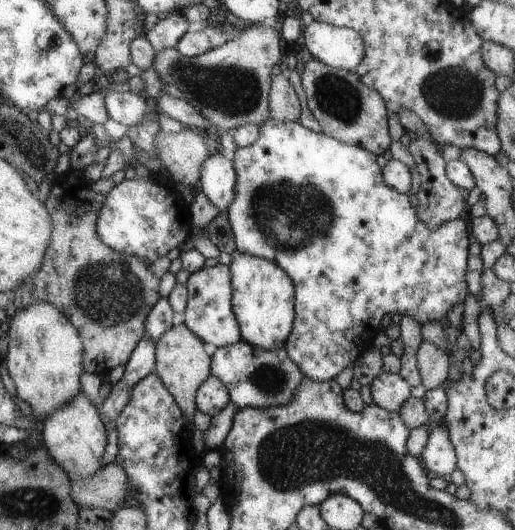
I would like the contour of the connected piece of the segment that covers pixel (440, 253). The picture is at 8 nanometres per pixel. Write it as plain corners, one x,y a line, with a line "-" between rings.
268,117
259,125
259,137
247,147
238,147
230,156
236,173
235,197
225,210
234,233
236,248
243,253
267,258
280,264
288,274
295,288
295,317
293,329
285,342
288,356
296,363
304,377
315,381
327,381
350,363
353,363
361,353
372,347
377,333
381,328
382,316
398,312
409,316
423,325
428,321
446,321
448,310
456,302
463,302
468,291
466,283
466,264
468,264
468,248
473,239
469,232
469,222
464,218
442,223
438,228
427,227
416,214
416,209
410,205
409,196
391,189
384,181
382,169
376,163
376,155
361,146
340,142
324,133
314,132
300,122
277,121

